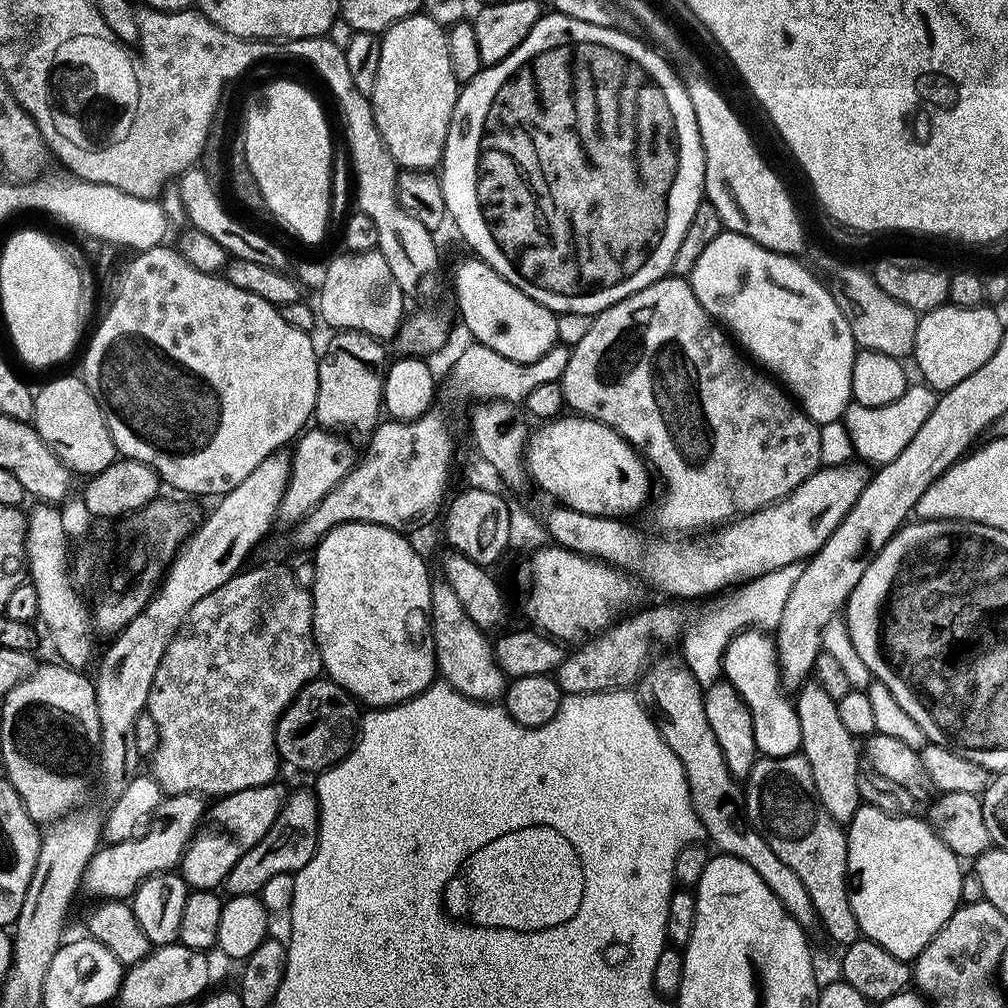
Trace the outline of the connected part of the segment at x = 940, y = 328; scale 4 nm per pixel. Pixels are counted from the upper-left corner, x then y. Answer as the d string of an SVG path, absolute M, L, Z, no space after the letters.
M951 302L923 313L916 322L916 344L912 356L920 367L919 379L937 393L949 392L962 378L974 374L998 350L1006 324L989 306L959 308Z

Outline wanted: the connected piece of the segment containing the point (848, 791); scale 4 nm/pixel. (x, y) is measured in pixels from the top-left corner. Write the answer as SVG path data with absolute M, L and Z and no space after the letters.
M810 680L797 693L794 705L801 724L801 753L810 762L814 771L814 782L818 787L819 800L826 806L832 818L841 824L847 824L861 806L858 790L857 741L851 736L846 726L839 721L836 701L832 700L820 684Z

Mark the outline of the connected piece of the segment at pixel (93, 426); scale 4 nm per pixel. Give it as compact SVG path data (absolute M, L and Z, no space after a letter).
M60 376L44 384L34 396L31 423L36 432L54 450L54 454L73 474L81 472L84 478L96 476L118 458L116 443L106 426L106 418L83 379L76 376Z

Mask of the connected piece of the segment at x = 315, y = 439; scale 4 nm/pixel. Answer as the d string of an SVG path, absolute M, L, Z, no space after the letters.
M312 426L295 441L291 451L292 473L280 503L278 516L281 521L284 519L288 526L294 526L302 517L310 514L310 510L314 510L314 506L318 506L318 502L322 502L322 498L326 498L326 494L330 494L330 490L342 482L342 478L346 478L358 459L358 452L352 449L348 440L351 439L327 428Z

